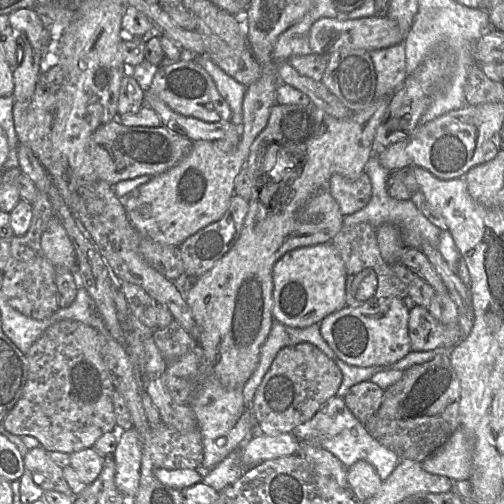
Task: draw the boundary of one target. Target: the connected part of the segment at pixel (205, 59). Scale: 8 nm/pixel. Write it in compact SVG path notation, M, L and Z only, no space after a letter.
M196 55L192 61L199 64L212 77L219 94L230 106L230 122L241 128L243 123L243 100L247 87L227 75L207 55Z

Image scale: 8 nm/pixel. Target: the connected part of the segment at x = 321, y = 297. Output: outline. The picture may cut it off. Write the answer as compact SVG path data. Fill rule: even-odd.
M331 242L293 249L273 266L273 308L276 321L304 328L319 324L328 315L346 307L346 269Z

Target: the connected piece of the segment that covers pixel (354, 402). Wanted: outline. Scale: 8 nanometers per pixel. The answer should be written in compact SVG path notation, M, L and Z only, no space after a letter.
M370 380L362 381L348 390L344 396L344 402L351 413L365 424L379 409L384 392Z

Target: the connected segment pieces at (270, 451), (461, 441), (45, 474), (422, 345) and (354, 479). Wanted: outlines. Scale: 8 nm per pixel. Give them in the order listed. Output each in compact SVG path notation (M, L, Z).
M291 433L253 436L240 447L240 461L248 470L278 457L296 455L300 442Z
M458 427L442 447L421 462L421 466L428 473L446 476L454 482L469 480L471 450L464 429Z
M42 446L28 451L24 457L24 466L35 484L44 491L56 491L74 501L76 496L66 482L62 468L50 459L48 451Z
M419 305L409 311L408 329L411 349L417 352L437 348L451 350L465 340L459 323L443 324Z
M359 460L347 470L347 484L351 494L360 502L372 497L380 488L382 480L375 468Z

